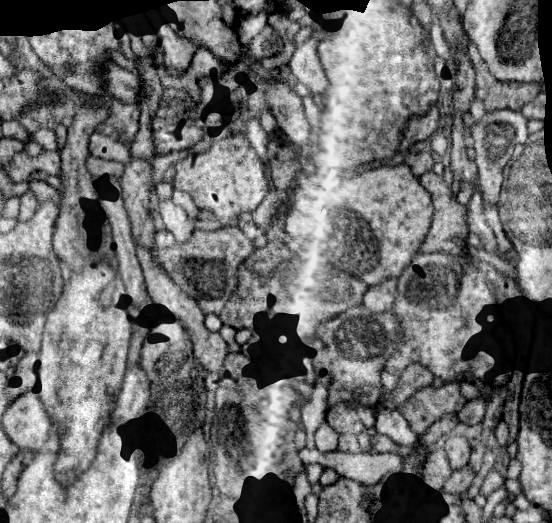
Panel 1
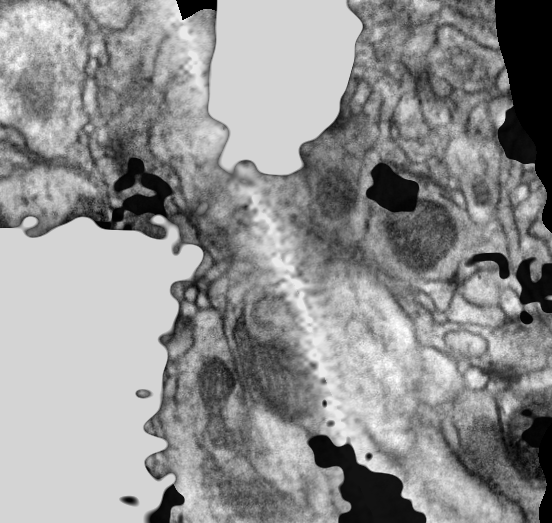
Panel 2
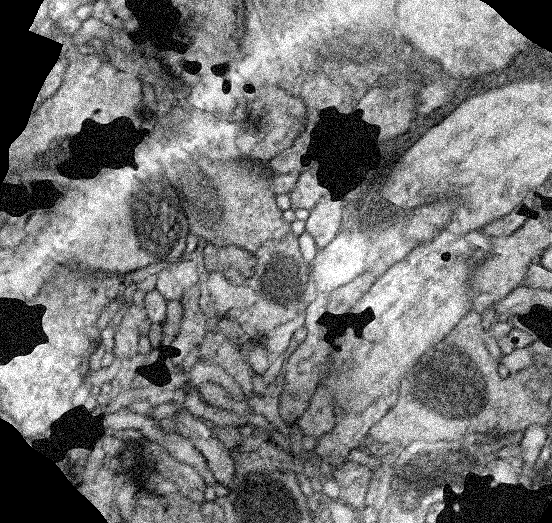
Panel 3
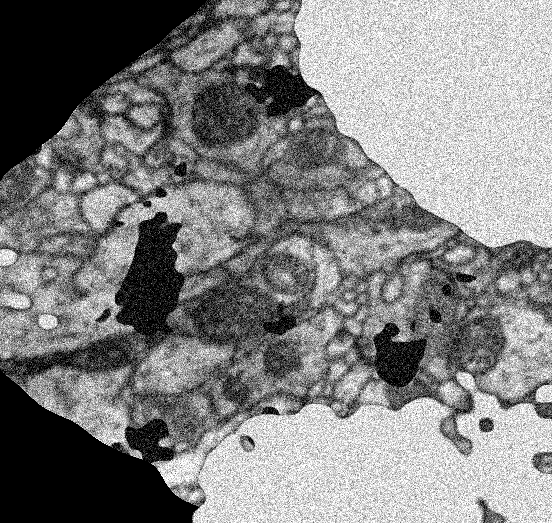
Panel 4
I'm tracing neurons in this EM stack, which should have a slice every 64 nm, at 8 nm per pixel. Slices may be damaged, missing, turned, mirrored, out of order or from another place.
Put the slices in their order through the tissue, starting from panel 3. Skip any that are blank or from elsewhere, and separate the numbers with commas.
3, 1, 2, 4

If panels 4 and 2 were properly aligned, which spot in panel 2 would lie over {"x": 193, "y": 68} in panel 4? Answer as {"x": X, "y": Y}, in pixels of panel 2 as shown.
{"x": 476, "y": 220}

